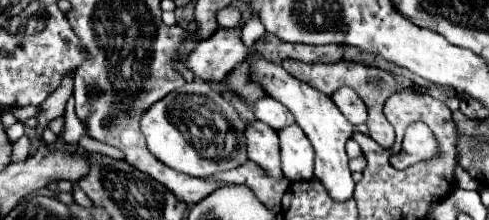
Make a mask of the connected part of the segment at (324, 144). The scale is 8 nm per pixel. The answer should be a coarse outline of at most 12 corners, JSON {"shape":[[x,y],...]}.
{"shape":[[251,59],[251,81],[281,101],[313,145],[314,176],[333,201],[355,181],[351,125],[331,97],[281,65]]}

